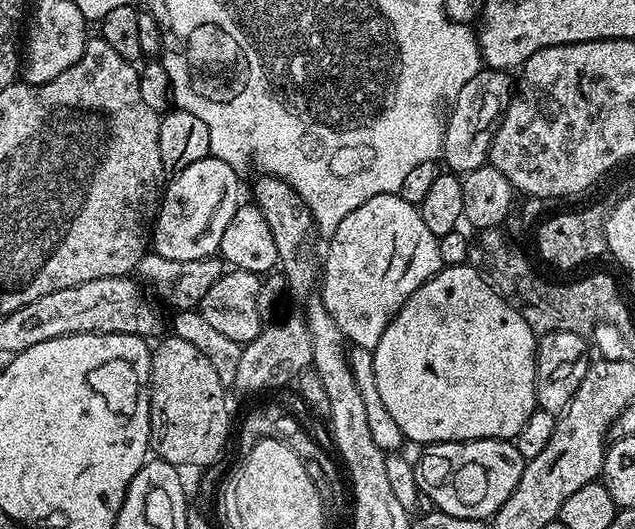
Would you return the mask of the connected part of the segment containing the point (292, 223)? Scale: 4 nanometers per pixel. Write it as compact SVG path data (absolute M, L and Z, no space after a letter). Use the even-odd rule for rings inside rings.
M268 175L258 176L253 185L252 204L257 205L263 213L267 224L271 227L272 238L278 248L280 272L285 274L285 283L290 294L302 299L308 298L314 292L319 277L319 265L309 258L309 240L315 237L314 223L311 211L298 193L283 179Z

